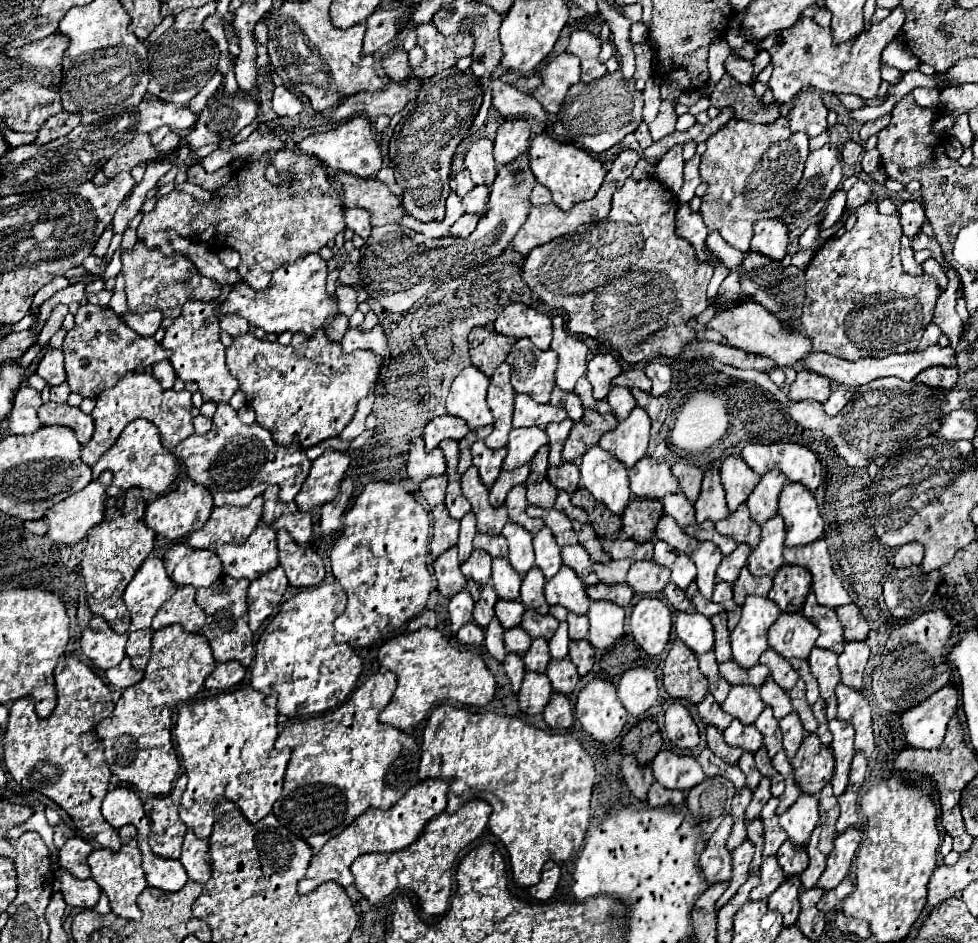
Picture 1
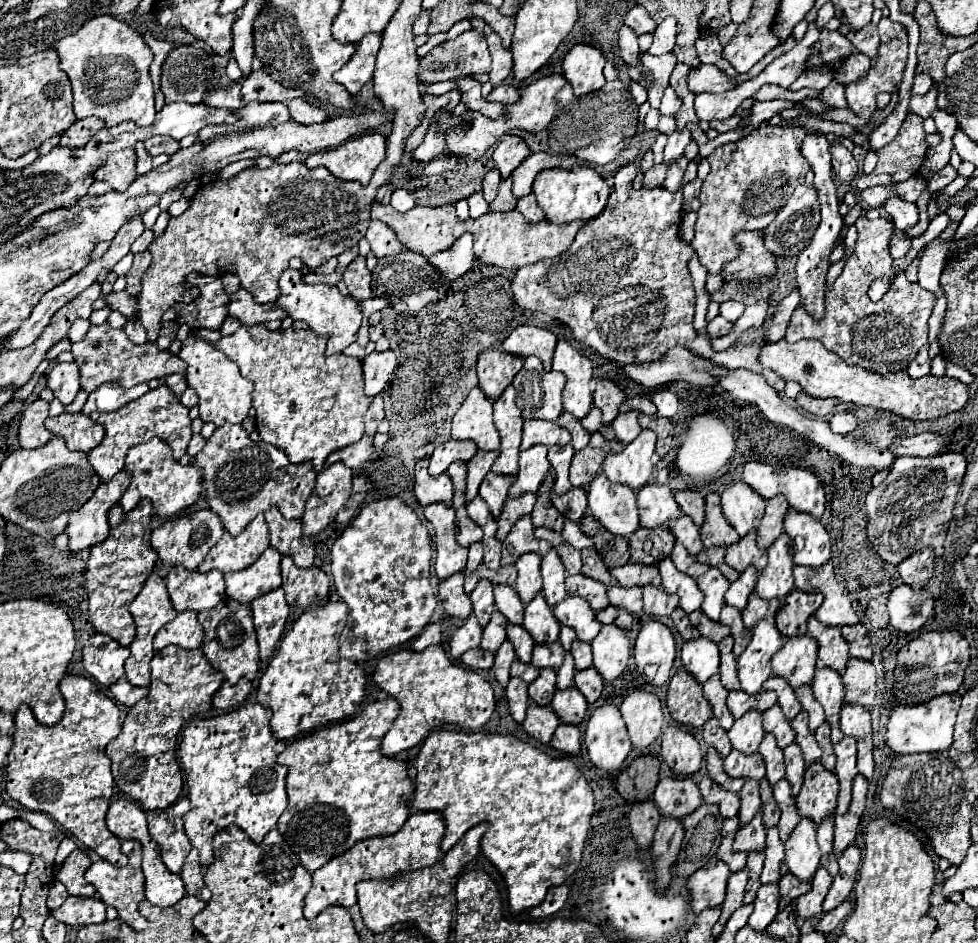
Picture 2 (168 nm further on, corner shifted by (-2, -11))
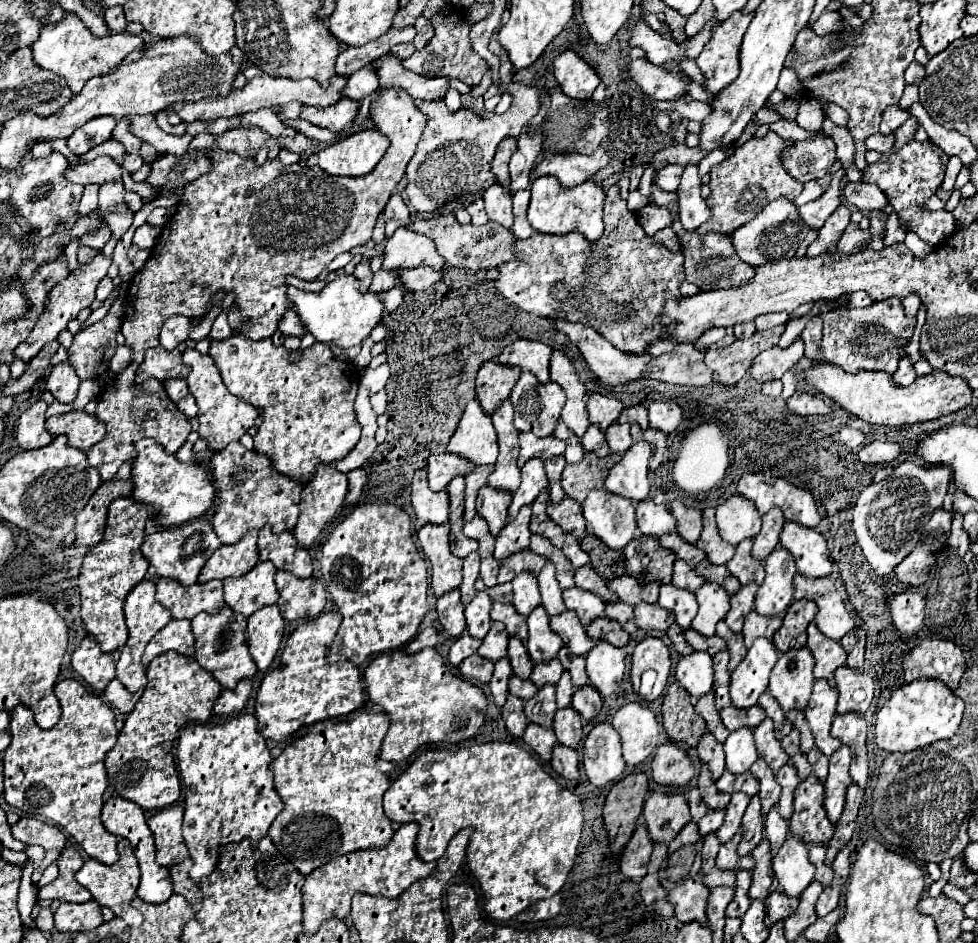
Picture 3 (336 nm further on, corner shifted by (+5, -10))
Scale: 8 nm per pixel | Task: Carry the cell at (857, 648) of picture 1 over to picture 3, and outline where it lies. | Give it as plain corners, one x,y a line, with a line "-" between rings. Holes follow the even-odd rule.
847,665
837,667
835,671
839,703
837,713
865,713
873,699
873,679
861,669
851,669

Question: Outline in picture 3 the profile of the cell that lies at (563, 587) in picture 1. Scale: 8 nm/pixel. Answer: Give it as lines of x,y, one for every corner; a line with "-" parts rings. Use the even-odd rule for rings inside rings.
567,609
559,615
553,615
549,621
551,621
551,629
561,635
563,643
571,649
571,653
587,655
593,649
595,641
585,633
585,627
581,625
575,611

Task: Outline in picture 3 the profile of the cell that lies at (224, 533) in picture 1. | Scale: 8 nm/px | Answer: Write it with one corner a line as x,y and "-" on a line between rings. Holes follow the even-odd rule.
249,529
239,543
221,545
219,549
215,549
207,563
203,565
197,581
241,577
255,567
257,559
259,559
257,529

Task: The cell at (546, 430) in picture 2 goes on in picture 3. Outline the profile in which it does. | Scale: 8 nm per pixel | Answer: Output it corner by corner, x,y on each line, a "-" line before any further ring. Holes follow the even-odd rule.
529,431
521,433
519,437
519,445
521,445
521,451
519,451
519,459
517,459
517,465
523,467
523,461
531,459
531,457
539,457
539,459
549,459
549,457
557,457
557,455
563,455
565,451
565,441
557,439
555,435
547,435
547,437
537,437

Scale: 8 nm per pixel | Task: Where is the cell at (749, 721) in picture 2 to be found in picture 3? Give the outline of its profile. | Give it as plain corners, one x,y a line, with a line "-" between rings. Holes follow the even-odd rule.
739,727
729,733
727,741
723,743
727,769
731,773
745,773
753,765
755,757
759,757
755,743
753,743
753,729

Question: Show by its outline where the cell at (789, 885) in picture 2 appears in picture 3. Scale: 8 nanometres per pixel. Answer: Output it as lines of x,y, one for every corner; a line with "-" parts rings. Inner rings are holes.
773,891
765,899
765,907
767,907
765,925
769,927
771,923
775,923
779,919
785,919
787,915
791,915
791,911
797,909
797,903
799,903
799,897
787,897
781,891

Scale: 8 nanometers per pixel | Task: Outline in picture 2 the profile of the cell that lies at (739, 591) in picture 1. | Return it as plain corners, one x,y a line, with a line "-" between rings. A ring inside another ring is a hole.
752,594
750,600
748,600
746,610
742,612
744,626
746,626
748,630
752,630
760,620
764,620
764,618
774,618
776,612
780,610
780,606
782,606
782,602
780,602
778,598
774,598
774,600
762,600
762,598
758,598
756,594

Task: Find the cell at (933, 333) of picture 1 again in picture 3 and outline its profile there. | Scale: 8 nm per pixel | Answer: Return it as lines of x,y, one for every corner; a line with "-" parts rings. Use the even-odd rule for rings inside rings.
907,355
899,361
899,369
893,373
893,377
895,377
895,383
903,385
903,387
907,387
907,385
911,385
915,381
917,375
915,375
913,363
911,363
911,359

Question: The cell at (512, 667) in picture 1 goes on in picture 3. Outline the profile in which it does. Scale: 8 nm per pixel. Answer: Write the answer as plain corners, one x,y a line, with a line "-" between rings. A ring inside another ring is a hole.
507,695
507,701
503,705
503,721
507,725
507,731
513,737
521,737
523,729
527,727
527,717
523,713
523,701
515,695

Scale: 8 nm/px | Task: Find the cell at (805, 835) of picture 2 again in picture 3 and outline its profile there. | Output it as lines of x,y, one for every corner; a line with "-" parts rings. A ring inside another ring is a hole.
789,835
773,857
773,873
785,895
801,895
815,875
815,865
807,857
807,843

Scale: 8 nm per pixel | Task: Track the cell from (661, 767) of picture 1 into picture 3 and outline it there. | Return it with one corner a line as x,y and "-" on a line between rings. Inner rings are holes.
651,791
643,807
645,827
653,841
669,843
679,829
691,821
689,805
683,793

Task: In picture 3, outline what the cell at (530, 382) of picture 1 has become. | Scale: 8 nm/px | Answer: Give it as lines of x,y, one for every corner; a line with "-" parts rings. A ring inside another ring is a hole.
529,371
521,373
509,399
515,409
513,425
519,431
533,431
539,437
553,433
565,401
563,389
555,381
539,383

